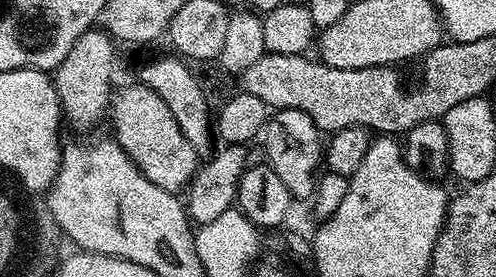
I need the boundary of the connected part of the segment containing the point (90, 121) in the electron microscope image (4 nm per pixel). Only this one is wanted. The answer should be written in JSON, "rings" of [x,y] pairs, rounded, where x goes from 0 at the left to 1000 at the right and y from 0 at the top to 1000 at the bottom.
{"rings":[[[177,105],[161,130],[161,144],[153,144],[153,159],[145,159],[145,173],[137,173],[137,202],[129,202],[129,217],[121,217],[121,231],[107,256],[113,347],[117,372],[125,379],[131,437],[143,440],[157,469],[185,466],[212,412],[216,422],[218,401],[224,394],[226,321],[222,325],[222,307],[230,296],[230,177],[234,177],[234,155],[212,105]]]}

